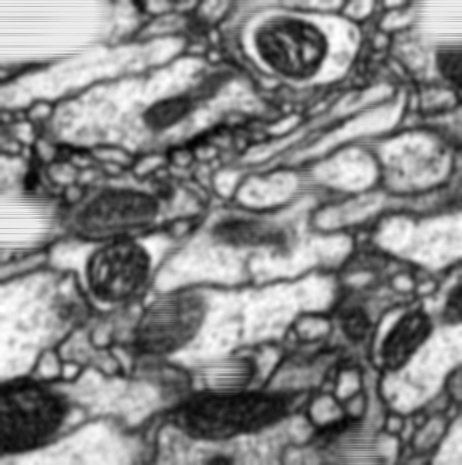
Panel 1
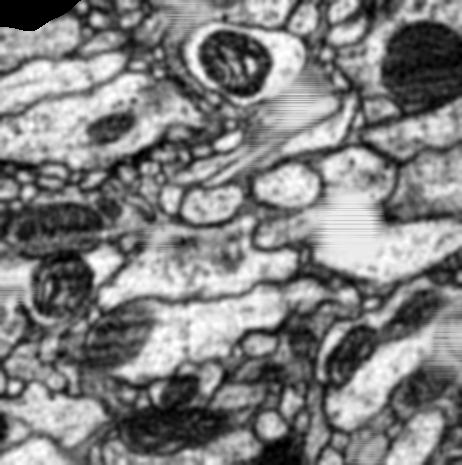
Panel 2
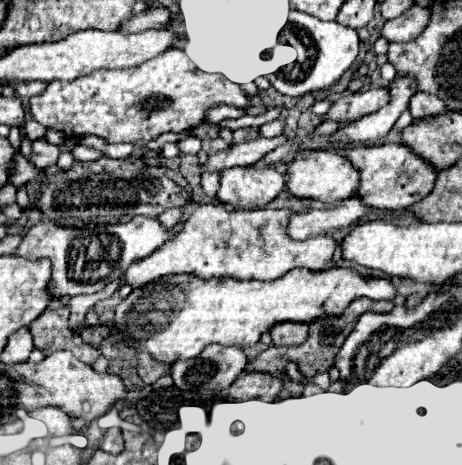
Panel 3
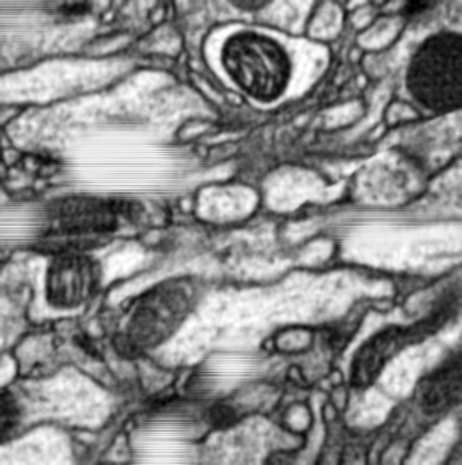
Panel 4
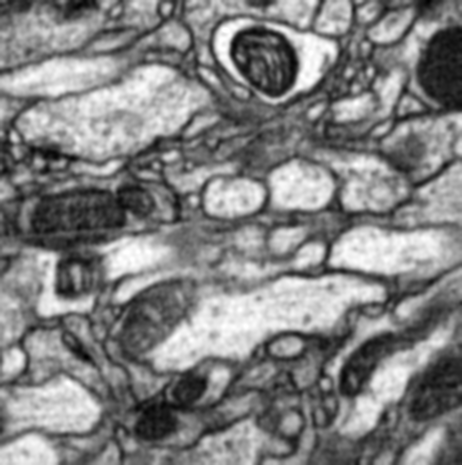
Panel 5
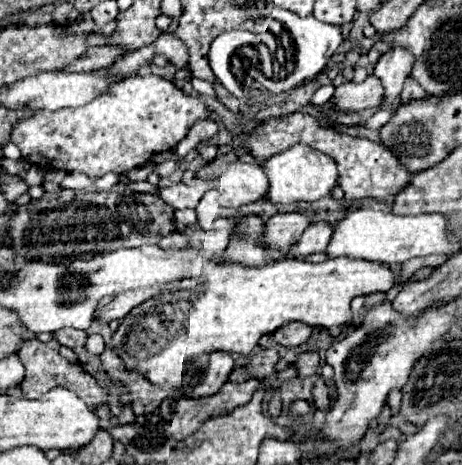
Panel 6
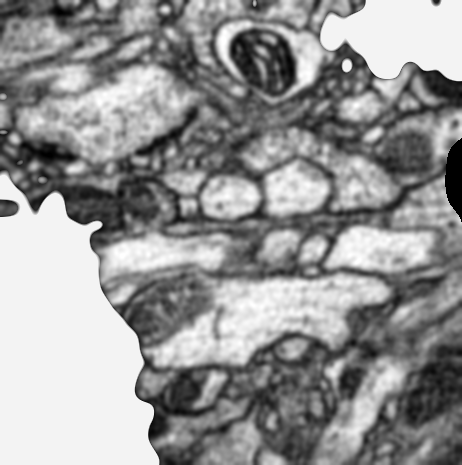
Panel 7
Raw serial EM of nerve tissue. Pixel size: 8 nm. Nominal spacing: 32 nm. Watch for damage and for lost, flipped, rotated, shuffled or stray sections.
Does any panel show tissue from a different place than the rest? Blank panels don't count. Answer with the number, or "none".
none

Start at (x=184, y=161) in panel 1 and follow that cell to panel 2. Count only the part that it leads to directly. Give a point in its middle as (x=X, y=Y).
(x=128, y=174)

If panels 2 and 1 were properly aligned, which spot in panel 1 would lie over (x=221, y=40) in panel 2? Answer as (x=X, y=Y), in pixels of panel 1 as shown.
(x=276, y=25)

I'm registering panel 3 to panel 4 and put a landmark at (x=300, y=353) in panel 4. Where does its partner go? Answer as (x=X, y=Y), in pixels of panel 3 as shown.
(x=297, y=350)

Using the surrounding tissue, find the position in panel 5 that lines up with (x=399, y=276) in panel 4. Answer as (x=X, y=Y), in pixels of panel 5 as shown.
(x=390, y=282)

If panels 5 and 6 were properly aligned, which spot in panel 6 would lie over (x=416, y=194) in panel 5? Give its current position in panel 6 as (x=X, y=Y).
(x=419, y=181)

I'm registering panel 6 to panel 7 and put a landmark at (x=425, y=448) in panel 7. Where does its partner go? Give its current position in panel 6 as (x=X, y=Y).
(x=428, y=435)

